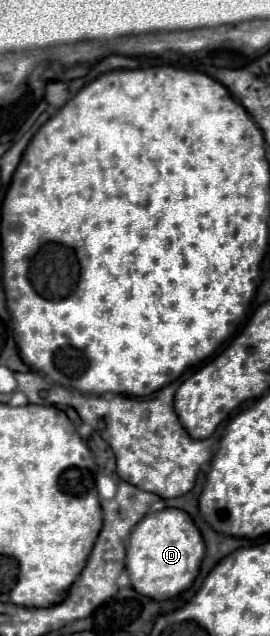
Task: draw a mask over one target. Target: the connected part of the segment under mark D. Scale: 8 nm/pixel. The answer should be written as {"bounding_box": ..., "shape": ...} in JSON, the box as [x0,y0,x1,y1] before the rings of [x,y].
{"bounding_box":[127,508,205,600],"shape":[[[177,508],[147,514],[131,532],[127,546],[127,572],[133,588],[153,600],[169,600],[187,590],[199,574],[205,544],[191,516]]]}

